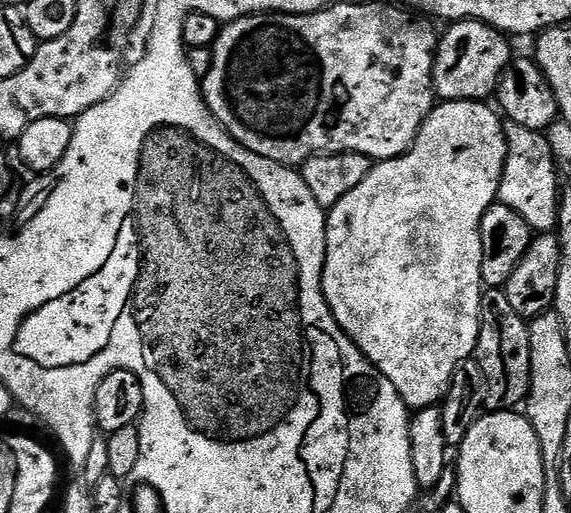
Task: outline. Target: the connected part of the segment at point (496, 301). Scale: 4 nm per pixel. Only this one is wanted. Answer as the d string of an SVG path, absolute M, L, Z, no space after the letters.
M499 288L481 293L481 329L475 359L487 385L487 404L493 410L513 410L524 405L531 382L531 338L526 320L515 314L507 294Z

